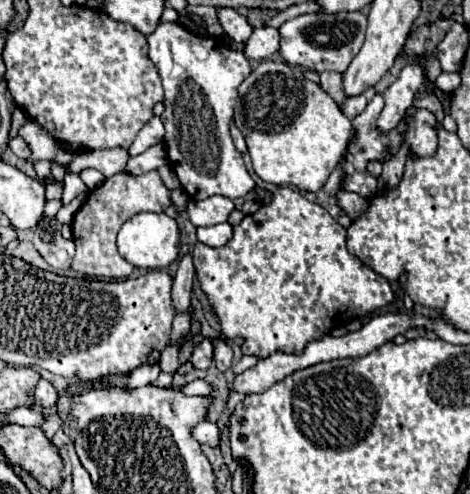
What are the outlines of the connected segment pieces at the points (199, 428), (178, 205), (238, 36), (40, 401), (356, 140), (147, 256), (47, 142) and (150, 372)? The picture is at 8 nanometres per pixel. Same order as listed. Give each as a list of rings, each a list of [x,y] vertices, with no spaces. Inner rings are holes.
[[[198,422],[192,428],[192,436],[200,442],[200,444],[208,444],[208,446],[218,446],[220,444],[220,436],[218,436],[218,428],[212,422]]]
[[[176,188],[176,190],[170,190],[170,200],[172,200],[172,206],[176,208],[176,212],[184,212],[186,210],[186,194],[182,188]]]
[[[218,8],[218,20],[224,26],[224,32],[234,42],[246,42],[252,34],[252,26],[244,16],[240,16],[234,8]]]
[[[42,378],[42,380],[38,382],[38,386],[36,386],[34,396],[36,396],[36,408],[50,408],[50,406],[54,406],[56,400],[58,400],[58,390],[56,390],[48,380]]]
[[[376,94],[368,102],[366,110],[352,120],[352,126],[356,128],[356,134],[354,134],[354,138],[352,138],[350,146],[348,146],[348,152],[346,152],[346,162],[344,162],[344,174],[346,174],[346,178],[344,178],[344,190],[356,192],[356,194],[360,194],[364,198],[368,198],[368,196],[372,196],[376,192],[376,178],[366,172],[366,164],[370,160],[384,160],[386,154],[396,154],[396,150],[400,148],[400,140],[402,140],[402,136],[396,130],[390,132],[390,134],[380,134],[376,130],[376,118],[382,112],[382,106],[384,106],[384,100],[382,100],[380,94]]]
[[[142,212],[132,218],[128,218],[120,230],[118,230],[118,252],[122,258],[126,258],[132,266],[144,268],[144,270],[158,270],[166,268],[170,262],[174,262],[180,254],[180,236],[178,236],[178,224],[174,218],[152,212]]]
[[[34,122],[24,124],[18,134],[26,140],[28,148],[32,150],[32,154],[28,156],[30,164],[36,160],[52,160],[52,156],[56,156],[58,148],[60,148],[58,140],[54,140],[44,128],[38,128],[38,124],[34,124]]]
[[[144,364],[130,374],[126,390],[134,390],[134,388],[140,388],[140,386],[152,384],[158,378],[158,374],[160,374],[160,368],[156,364]]]

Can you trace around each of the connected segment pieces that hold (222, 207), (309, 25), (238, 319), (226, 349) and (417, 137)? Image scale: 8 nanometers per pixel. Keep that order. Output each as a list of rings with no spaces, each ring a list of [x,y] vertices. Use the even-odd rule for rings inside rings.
[[[210,196],[206,200],[188,202],[188,218],[194,226],[214,226],[226,222],[232,210],[234,210],[232,200],[224,196]]]
[[[338,12],[338,14],[304,14],[294,20],[288,20],[280,26],[280,54],[284,60],[292,66],[302,66],[304,70],[314,70],[314,72],[324,72],[324,70],[334,70],[334,72],[344,72],[352,58],[358,54],[358,50],[364,44],[364,32],[366,32],[366,16],[362,12]]]
[[[280,186],[274,192],[272,202],[262,204],[258,212],[244,216],[244,220],[234,226],[232,240],[222,248],[198,242],[192,254],[200,286],[220,318],[222,332],[226,338],[242,336],[242,352],[258,358],[266,358],[278,350],[300,354],[308,342],[326,336],[336,324],[342,326],[372,314],[394,300],[388,280],[346,250],[346,230],[322,206],[286,186]]]
[[[210,338],[214,346],[214,361],[218,370],[228,370],[232,364],[232,348],[227,344],[224,339],[221,338]],[[224,360],[228,360],[228,364],[224,364]]]
[[[418,110],[412,118],[408,118],[406,140],[410,150],[418,156],[432,156],[436,152],[438,136],[436,136],[436,118],[428,110]]]

